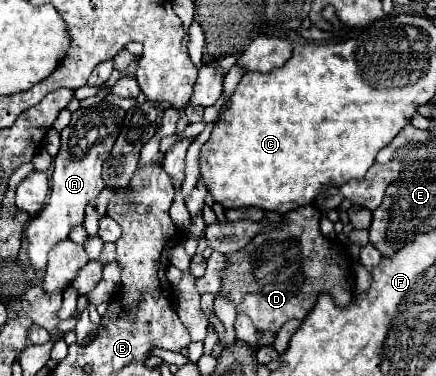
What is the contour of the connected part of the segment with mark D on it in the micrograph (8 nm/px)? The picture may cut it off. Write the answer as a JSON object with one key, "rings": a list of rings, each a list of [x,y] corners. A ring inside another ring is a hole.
{"rings":[[[303,205],[301,209],[293,209],[285,215],[281,215],[279,225],[273,225],[265,215],[259,221],[261,231],[257,233],[257,237],[253,237],[253,241],[249,241],[249,245],[245,245],[243,249],[227,255],[227,265],[225,265],[223,275],[221,275],[221,291],[217,295],[225,295],[235,305],[239,315],[243,313],[253,321],[257,331],[277,335],[277,331],[289,319],[303,321],[309,315],[309,311],[315,307],[317,297],[323,291],[327,291],[333,297],[337,307],[347,307],[351,303],[351,299],[353,299],[353,277],[351,277],[351,271],[349,271],[349,265],[347,265],[347,255],[343,251],[343,257],[341,257],[335,243],[321,235],[319,217],[321,217],[319,209],[313,207],[313,205]]]}

